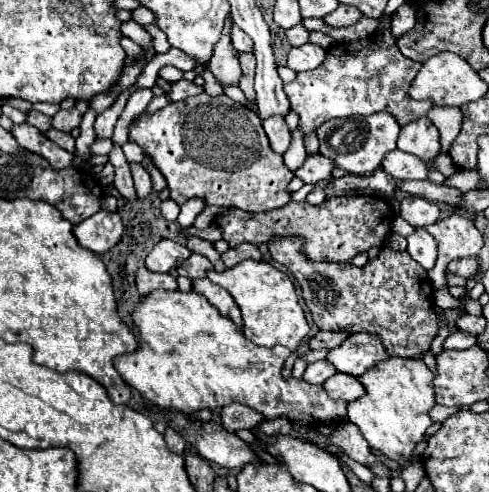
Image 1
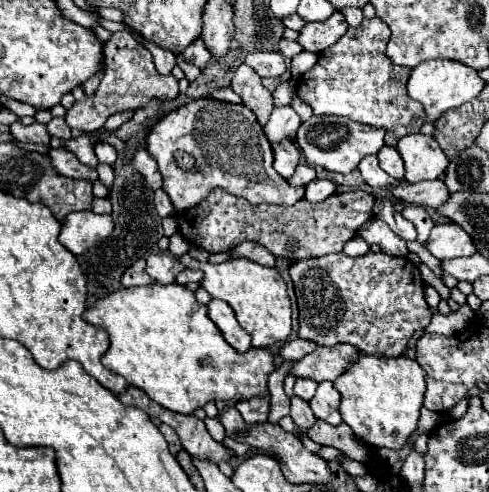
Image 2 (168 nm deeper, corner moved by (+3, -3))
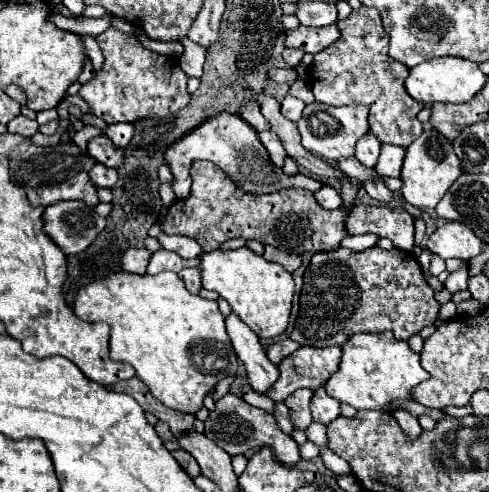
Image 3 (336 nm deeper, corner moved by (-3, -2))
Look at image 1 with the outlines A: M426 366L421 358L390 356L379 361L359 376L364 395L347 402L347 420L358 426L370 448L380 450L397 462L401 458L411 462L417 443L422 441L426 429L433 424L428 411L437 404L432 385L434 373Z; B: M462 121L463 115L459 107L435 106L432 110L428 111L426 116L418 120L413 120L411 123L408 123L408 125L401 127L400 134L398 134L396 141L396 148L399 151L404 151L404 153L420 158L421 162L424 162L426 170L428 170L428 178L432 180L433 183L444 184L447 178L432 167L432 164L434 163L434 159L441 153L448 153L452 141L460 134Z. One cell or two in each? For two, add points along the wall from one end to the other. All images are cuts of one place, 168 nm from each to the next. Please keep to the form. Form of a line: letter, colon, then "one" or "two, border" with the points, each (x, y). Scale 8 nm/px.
A: one
B: two, border (424, 116), (439, 132), (441, 152)

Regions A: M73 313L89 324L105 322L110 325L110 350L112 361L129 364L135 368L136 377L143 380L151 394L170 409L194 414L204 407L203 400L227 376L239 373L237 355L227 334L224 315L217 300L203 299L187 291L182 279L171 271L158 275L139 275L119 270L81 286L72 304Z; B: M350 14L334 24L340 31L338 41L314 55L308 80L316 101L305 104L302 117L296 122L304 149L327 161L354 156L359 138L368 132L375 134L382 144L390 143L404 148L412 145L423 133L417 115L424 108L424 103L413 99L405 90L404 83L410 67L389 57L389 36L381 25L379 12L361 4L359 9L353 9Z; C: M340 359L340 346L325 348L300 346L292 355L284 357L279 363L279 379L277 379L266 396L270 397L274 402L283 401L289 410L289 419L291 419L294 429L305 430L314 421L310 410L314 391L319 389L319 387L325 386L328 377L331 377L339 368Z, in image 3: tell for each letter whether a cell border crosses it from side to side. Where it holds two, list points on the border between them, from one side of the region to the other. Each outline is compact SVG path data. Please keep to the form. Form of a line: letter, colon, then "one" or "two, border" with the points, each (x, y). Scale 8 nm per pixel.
A: one
B: two, border (316, 100), (332, 105), (364, 104), (367, 107), (366, 121), (370, 131)
C: two, border (313, 391), (310, 388), (297, 388), (283, 401)

